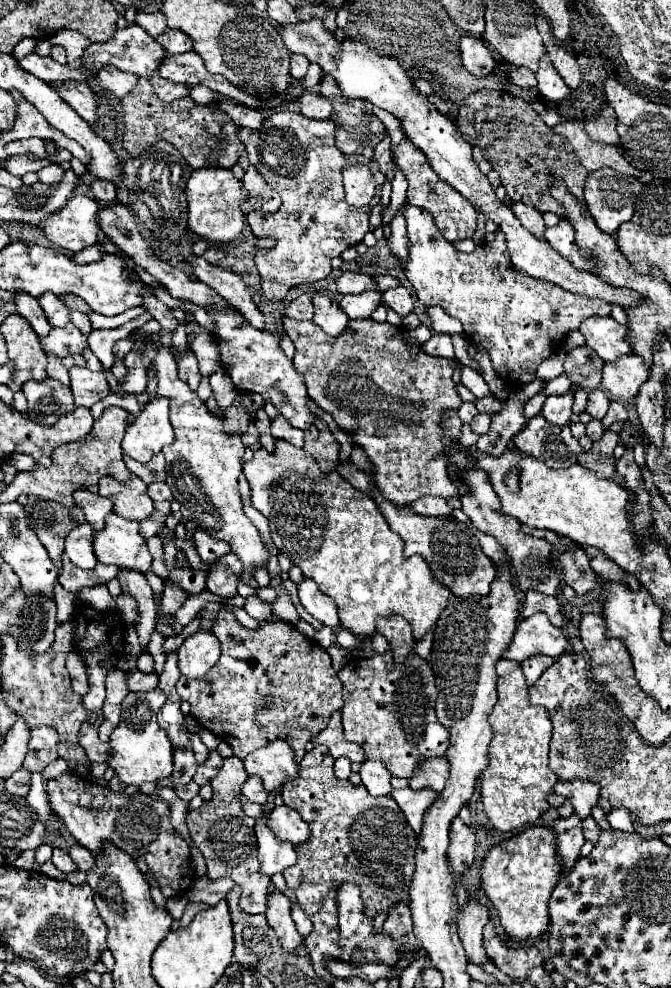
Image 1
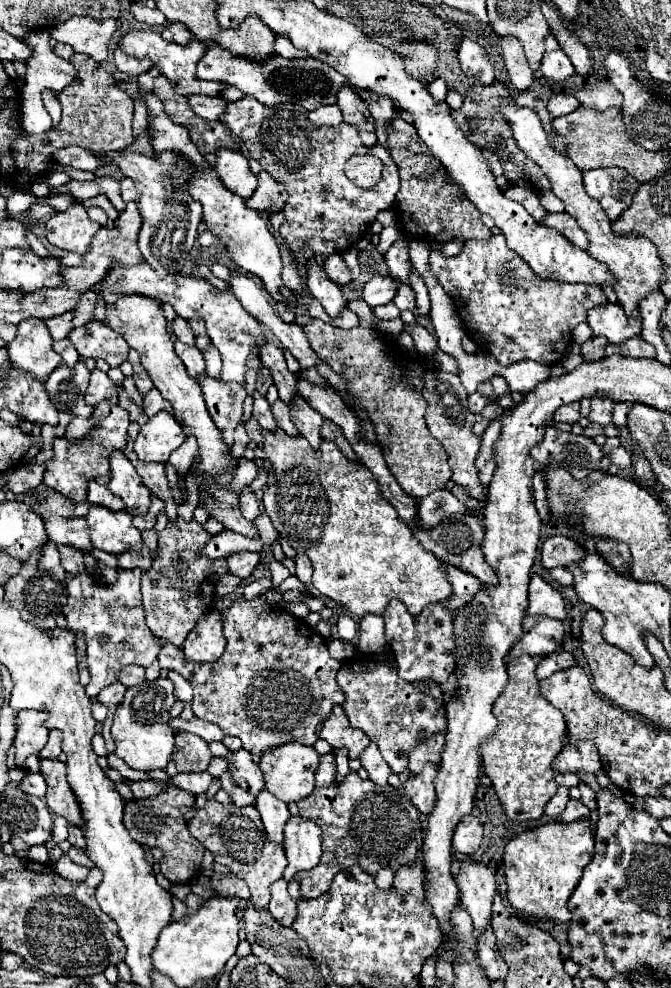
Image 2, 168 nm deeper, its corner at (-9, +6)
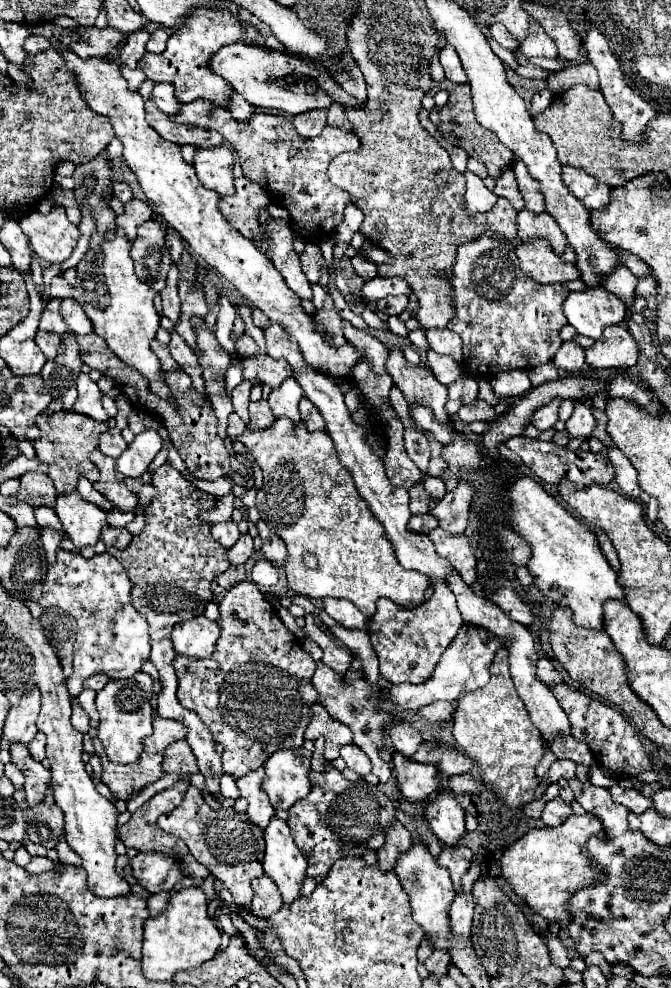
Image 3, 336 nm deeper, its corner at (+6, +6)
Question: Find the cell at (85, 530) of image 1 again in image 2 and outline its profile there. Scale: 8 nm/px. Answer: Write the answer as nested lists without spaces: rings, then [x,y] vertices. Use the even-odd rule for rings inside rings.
[[[43,518],[45,520],[45,530],[49,534],[49,538],[55,544],[67,544],[73,546],[77,550],[83,550],[85,554],[89,554],[89,550],[93,548],[91,538],[87,536],[87,522],[85,518]]]

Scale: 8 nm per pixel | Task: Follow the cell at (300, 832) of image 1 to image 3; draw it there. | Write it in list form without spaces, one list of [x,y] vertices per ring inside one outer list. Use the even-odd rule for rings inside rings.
[[[272,818],[264,830],[266,854],[262,860],[264,872],[276,882],[282,892],[284,904],[292,904],[300,898],[302,882],[306,878],[306,860],[296,848],[288,824],[280,818]]]

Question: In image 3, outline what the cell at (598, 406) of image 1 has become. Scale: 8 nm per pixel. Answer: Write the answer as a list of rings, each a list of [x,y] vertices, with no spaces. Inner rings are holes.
[[[576,404],[574,414],[566,422],[566,430],[568,430],[570,438],[590,438],[592,430],[594,430],[592,410],[586,408],[584,404]]]

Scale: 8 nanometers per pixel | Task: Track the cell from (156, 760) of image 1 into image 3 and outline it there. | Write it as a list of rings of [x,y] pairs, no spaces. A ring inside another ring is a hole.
[[[144,672],[134,674],[132,678],[126,680],[110,680],[104,690],[96,694],[96,710],[100,712],[100,728],[98,728],[98,738],[104,744],[104,750],[108,758],[116,764],[130,764],[138,760],[140,752],[144,750],[142,738],[152,734],[152,708],[150,708],[150,698],[152,698],[152,678]]]

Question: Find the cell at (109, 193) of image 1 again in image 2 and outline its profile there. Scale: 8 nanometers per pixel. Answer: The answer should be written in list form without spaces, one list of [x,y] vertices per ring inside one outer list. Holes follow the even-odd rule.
[[[129,178],[121,180],[121,196],[125,202],[137,202],[137,188]]]

